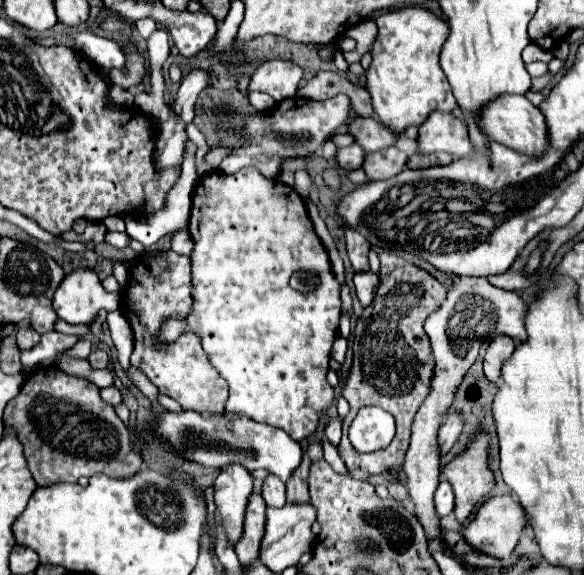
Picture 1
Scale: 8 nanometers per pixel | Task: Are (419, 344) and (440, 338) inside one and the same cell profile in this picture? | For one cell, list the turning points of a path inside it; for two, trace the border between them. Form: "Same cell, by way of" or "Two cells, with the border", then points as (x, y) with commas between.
Two cells, with the border (431, 382), (434, 375), (434, 358), (431, 341), (429, 336), (426, 335), (424, 325), (425, 320), (433, 312), (439, 310), (446, 299)

